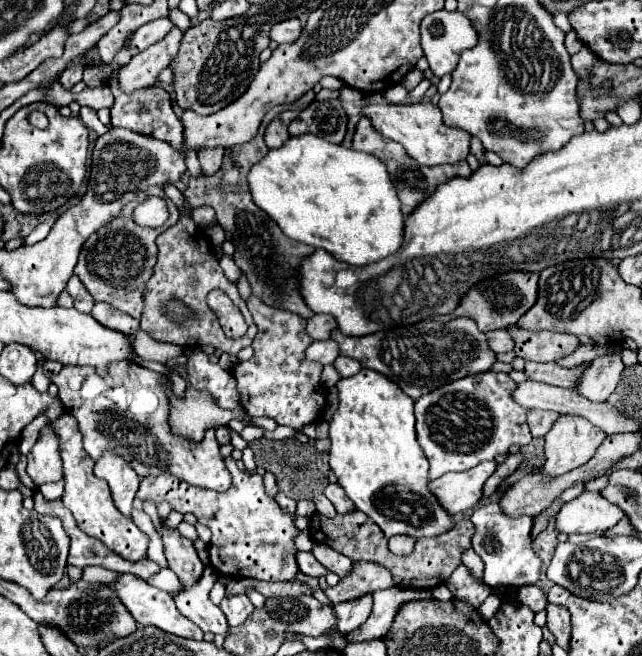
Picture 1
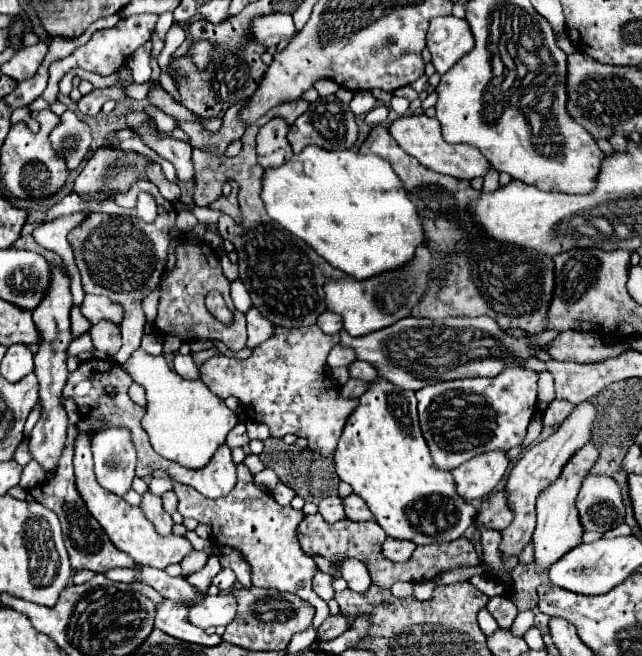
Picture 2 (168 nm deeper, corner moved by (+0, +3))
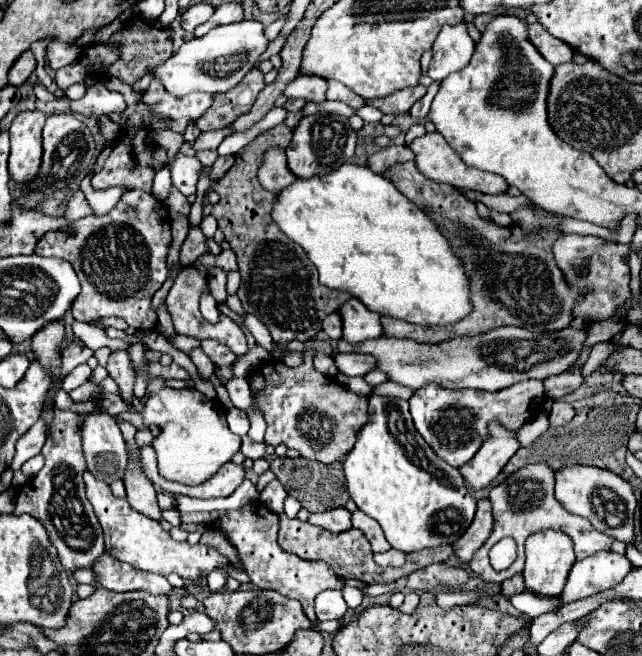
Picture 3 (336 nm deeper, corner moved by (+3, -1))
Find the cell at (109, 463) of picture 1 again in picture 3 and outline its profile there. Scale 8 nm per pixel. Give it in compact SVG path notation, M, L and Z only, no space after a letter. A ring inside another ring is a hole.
M92 412L82 428L84 458L88 470L102 482L122 480L128 466L128 450L116 420L108 412Z

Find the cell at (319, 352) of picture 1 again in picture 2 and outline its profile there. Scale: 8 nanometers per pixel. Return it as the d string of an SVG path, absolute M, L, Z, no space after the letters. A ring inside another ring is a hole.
M341 344L333 346L333 350L331 350L329 356L327 356L327 364L329 364L331 368L349 366L349 364L353 364L353 360L355 360L353 348L345 348L345 346L341 346Z

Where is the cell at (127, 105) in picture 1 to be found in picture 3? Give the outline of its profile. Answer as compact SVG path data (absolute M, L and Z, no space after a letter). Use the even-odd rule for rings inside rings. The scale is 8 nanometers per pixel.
M178 154L170 162L170 172L172 172L172 184L184 194L190 196L196 192L196 182L198 182L198 172L200 172L200 162L194 156L184 156Z

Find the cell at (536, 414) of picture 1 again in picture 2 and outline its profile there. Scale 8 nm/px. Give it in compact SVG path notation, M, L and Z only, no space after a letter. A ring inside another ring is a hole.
M553 400L549 404L549 408L545 410L545 416L543 416L543 426L555 426L555 424L561 424L569 412L573 412L573 404L569 404L567 400Z

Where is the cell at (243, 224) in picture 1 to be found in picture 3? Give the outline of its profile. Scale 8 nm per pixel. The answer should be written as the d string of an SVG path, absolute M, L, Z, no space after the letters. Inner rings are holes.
M286 124L262 132L236 154L234 166L222 178L210 180L210 190L220 196L218 204L212 206L212 216L218 220L218 228L238 256L238 270L242 276L238 296L242 306L268 328L278 348L290 340L306 342L316 338L322 330L322 320L350 298L348 292L318 284L318 270L308 254L296 242L286 238L270 220L270 200L274 200L274 194L258 184L256 172L262 162L262 152L270 146L288 148L290 136L292 132Z

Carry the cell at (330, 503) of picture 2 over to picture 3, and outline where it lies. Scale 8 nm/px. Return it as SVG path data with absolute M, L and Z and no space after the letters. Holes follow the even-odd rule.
M332 508L332 510L326 510L326 512L310 514L308 522L314 524L314 526L320 526L320 528L324 528L324 530L330 530L330 532L334 532L334 534L352 528L350 512L348 512L346 508Z

